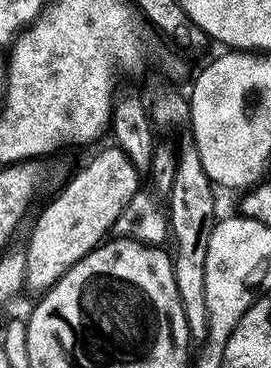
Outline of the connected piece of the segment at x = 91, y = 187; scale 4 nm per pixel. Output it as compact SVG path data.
M119 148L111 149L102 151L85 170L78 171L69 180L68 187L37 220L24 254L24 284L36 296L50 293L83 258L100 249L105 239L113 233L124 209L132 203L136 194L141 193L141 171Z

